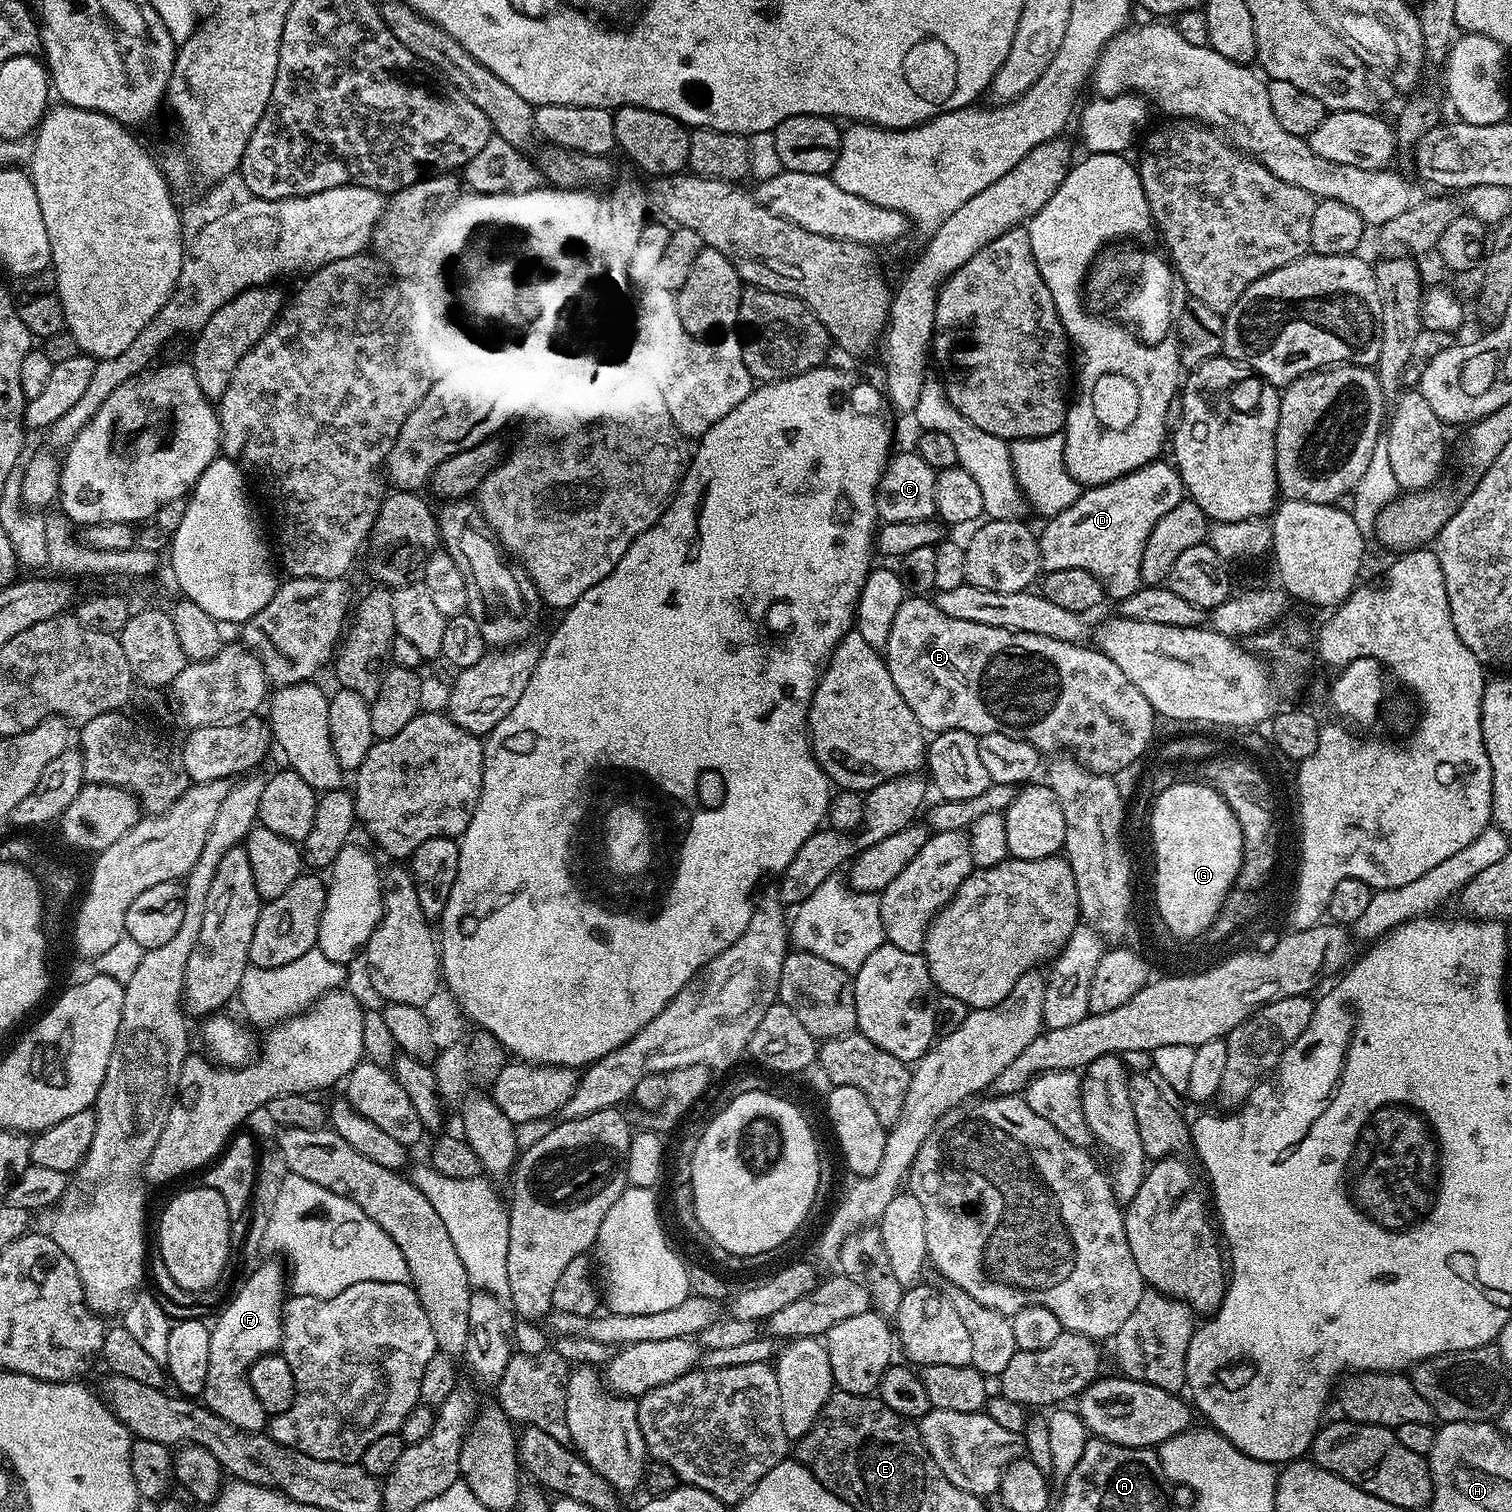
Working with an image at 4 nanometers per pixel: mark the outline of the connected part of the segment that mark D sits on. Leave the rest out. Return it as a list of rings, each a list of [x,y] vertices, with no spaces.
[[[1163,459],[1118,478],[1114,482],[1088,486],[1066,510],[1051,517],[1039,533],[1040,562],[1047,571],[1081,568],[1102,582],[1105,593],[1119,602],[1142,586],[1146,538],[1162,514],[1174,510],[1186,498],[1180,473]]]

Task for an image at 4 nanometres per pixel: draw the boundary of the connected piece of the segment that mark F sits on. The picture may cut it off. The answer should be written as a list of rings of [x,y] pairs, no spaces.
[[[266,1264],[262,1268],[256,1268],[244,1280],[244,1285],[236,1292],[236,1297],[229,1299],[219,1309],[220,1317],[210,1328],[210,1366],[204,1368],[204,1390],[202,1403],[209,1408],[218,1418],[230,1422],[243,1432],[263,1433],[267,1429],[270,1414],[258,1402],[254,1390],[248,1381],[248,1371],[253,1362],[263,1356],[273,1355],[279,1349],[282,1338],[282,1309],[286,1301],[286,1276],[279,1272],[272,1264]]]

